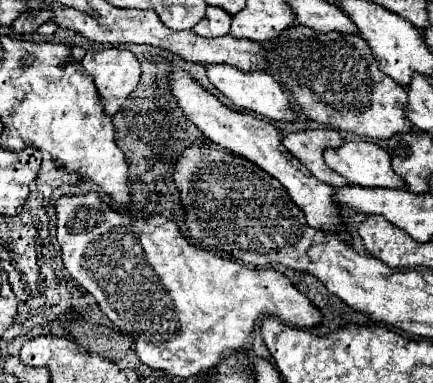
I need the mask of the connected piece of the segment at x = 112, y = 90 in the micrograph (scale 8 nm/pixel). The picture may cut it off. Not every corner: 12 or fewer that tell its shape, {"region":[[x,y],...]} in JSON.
{"region":[[88,50],[80,62],[114,116],[140,80],[130,50]]}

